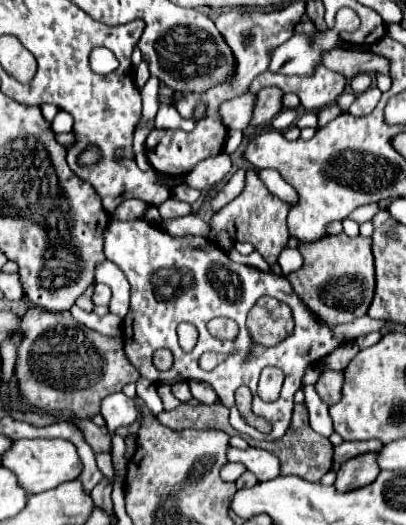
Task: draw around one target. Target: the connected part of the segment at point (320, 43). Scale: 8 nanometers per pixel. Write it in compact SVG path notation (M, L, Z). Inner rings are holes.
M337 30L315 32L313 44L305 36L293 36L283 42L271 58L269 70L275 74L311 76L315 67L322 64L323 54L329 48L343 48L345 42L339 38Z

